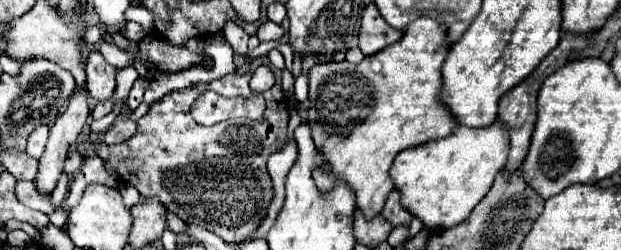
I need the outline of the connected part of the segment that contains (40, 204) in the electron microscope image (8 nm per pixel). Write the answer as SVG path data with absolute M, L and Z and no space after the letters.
M19 181L17 183L17 197L23 205L31 207L31 209L37 209L41 213L47 213L51 215L55 211L55 205L51 201L51 195L49 193L41 193L35 185L35 181Z

